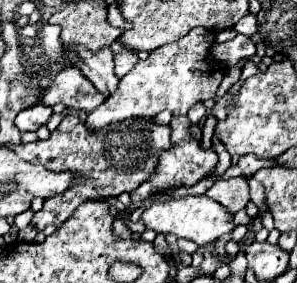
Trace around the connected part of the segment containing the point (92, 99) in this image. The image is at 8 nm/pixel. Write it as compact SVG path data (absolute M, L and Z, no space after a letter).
M68 66L54 76L52 88L48 88L48 92L42 96L42 104L54 106L62 102L66 108L86 110L90 114L94 108L98 108L98 104L104 102L104 98L108 98L108 94L98 92L76 66Z

